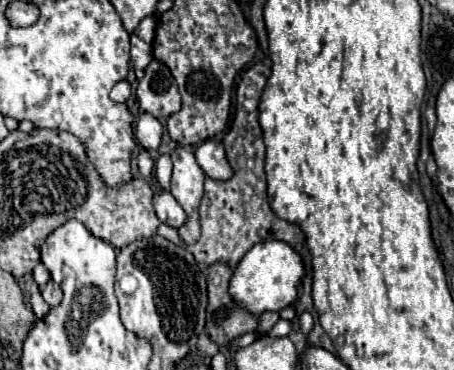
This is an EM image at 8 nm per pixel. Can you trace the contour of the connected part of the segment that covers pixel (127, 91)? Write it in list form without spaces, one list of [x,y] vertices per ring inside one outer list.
[[[119,81],[111,91],[111,99],[117,103],[125,103],[129,97],[131,97],[131,85],[127,81]]]

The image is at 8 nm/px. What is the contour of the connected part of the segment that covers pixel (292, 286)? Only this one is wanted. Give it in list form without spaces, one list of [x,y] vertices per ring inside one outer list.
[[[263,241],[257,243],[245,257],[237,263],[233,277],[229,279],[229,295],[237,305],[253,315],[263,311],[281,311],[297,299],[297,285],[301,283],[305,269],[301,257],[285,241]]]

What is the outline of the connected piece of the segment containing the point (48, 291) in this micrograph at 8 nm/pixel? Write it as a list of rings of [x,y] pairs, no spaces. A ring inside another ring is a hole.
[[[52,278],[43,289],[41,289],[41,295],[43,295],[43,299],[51,305],[51,307],[55,307],[55,305],[59,305],[59,301],[63,299],[63,291],[61,289],[61,285],[55,282]]]

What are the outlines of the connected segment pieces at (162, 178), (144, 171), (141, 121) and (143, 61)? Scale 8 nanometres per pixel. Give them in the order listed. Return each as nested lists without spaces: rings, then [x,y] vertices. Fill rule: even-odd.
[[[161,155],[155,161],[155,179],[163,189],[169,187],[169,181],[171,181],[171,157],[169,155]]]
[[[141,151],[137,161],[139,161],[139,171],[141,171],[141,175],[147,179],[147,177],[151,175],[151,171],[153,171],[153,159],[149,157],[147,151]]]
[[[141,113],[141,117],[135,123],[135,139],[145,147],[145,149],[157,149],[161,143],[163,135],[163,125],[159,119],[155,119],[149,113]]]
[[[131,33],[129,37],[131,37],[131,59],[133,59],[133,63],[135,63],[135,69],[147,67],[149,61],[153,59],[151,45],[147,45],[145,41],[141,41],[135,33]]]

